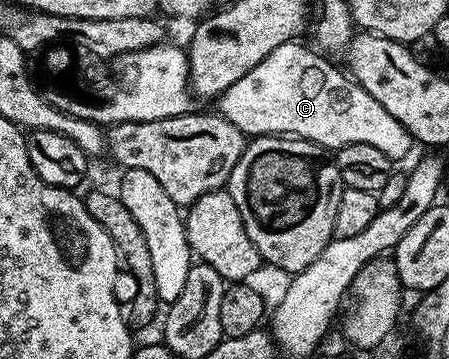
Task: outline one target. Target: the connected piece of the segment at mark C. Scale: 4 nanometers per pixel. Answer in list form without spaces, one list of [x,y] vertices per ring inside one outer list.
[[[292,40],[276,47],[276,51],[272,51],[263,61],[256,63],[256,67],[252,67],[252,71],[248,71],[244,79],[236,79],[232,87],[225,89],[216,101],[216,109],[220,116],[231,121],[241,133],[251,138],[267,135],[301,137],[303,141],[321,145],[327,151],[337,151],[345,145],[368,143],[368,147],[384,151],[384,155],[395,163],[401,162],[401,157],[408,156],[410,145],[412,146],[409,131],[396,118],[388,115],[388,111],[384,111],[384,107],[380,107],[380,103],[376,103],[376,99],[372,99],[372,95],[368,95],[368,91],[364,91],[364,87],[360,87],[353,77],[341,68],[338,70],[330,62],[333,60],[327,59],[309,44],[298,44],[302,43]]]

